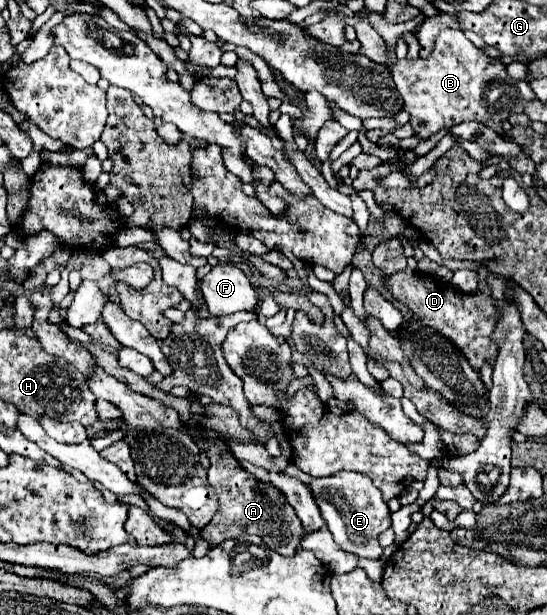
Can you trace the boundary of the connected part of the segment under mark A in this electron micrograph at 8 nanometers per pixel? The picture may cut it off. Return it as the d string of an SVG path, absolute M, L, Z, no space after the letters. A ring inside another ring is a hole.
M206 433L204 449L212 463L212 467L208 471L208 481L218 495L220 507L218 507L216 515L212 517L212 521L208 523L208 527L204 527L200 531L202 537L208 539L210 545L214 547L214 545L222 543L224 539L236 539L244 533L254 533L254 535L260 535L264 541L268 541L268 545L272 545L272 549L276 549L280 555L292 557L296 553L296 549L300 547L304 529L302 529L302 523L296 517L294 509L290 507L290 503L284 499L284 495L270 483L262 483L262 481L254 479L252 475L248 475L246 471L242 471L240 465L236 463L236 459L230 455L226 443L222 439L218 439L218 435Z

